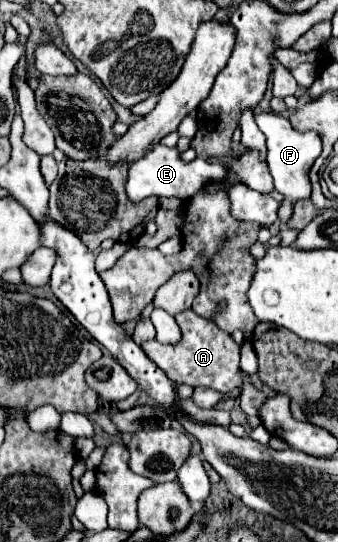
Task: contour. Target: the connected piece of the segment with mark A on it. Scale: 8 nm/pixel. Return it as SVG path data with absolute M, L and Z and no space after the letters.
M192 308L178 312L174 318L182 330L182 340L176 344L160 344L158 340L142 342L142 350L146 352L146 356L176 384L188 384L192 388L204 386L220 392L240 390L240 346L232 340L232 336L220 330L212 320L198 316Z

